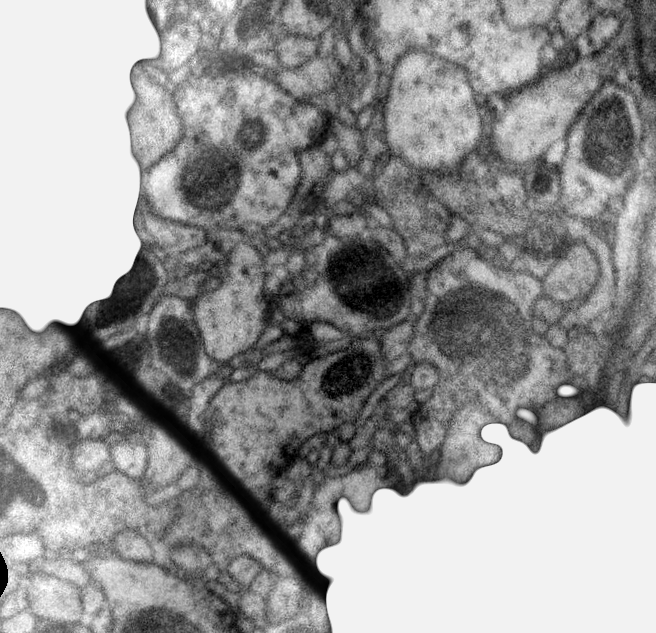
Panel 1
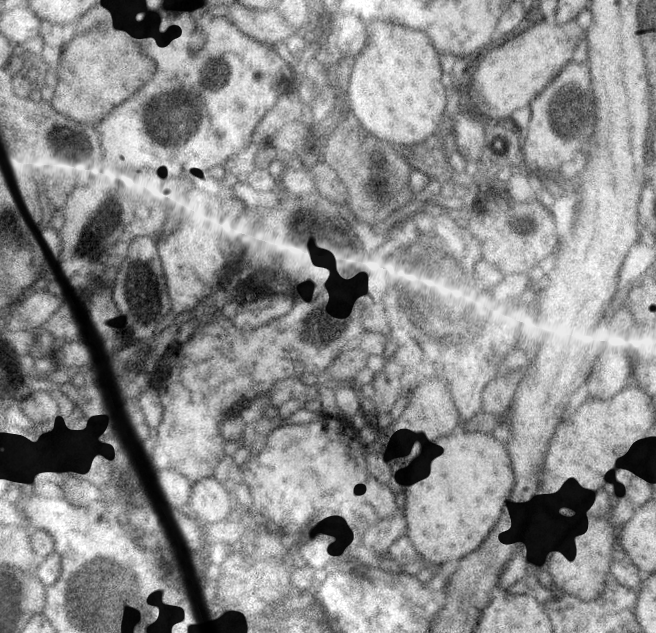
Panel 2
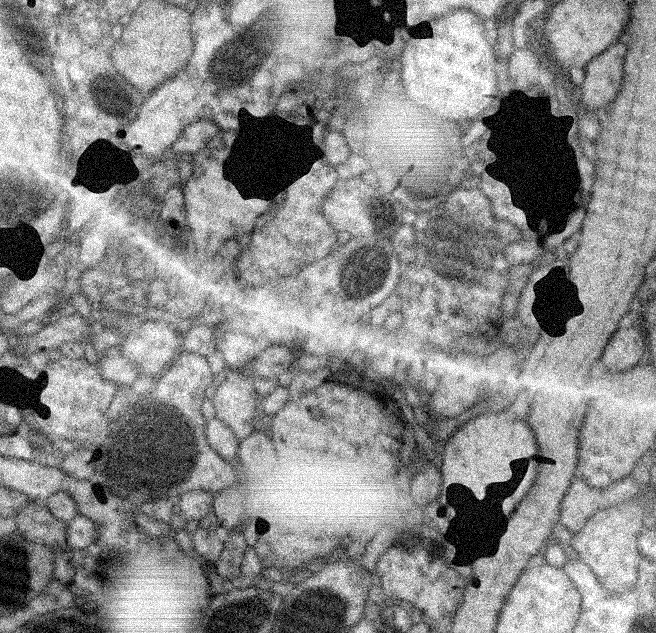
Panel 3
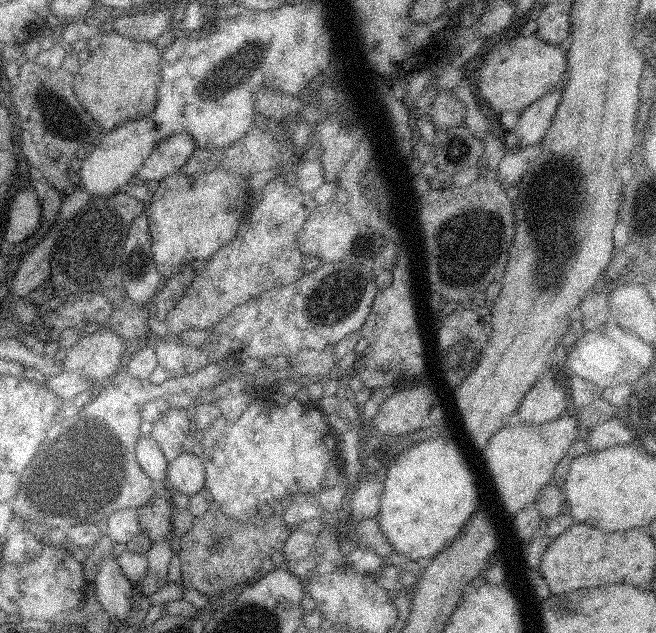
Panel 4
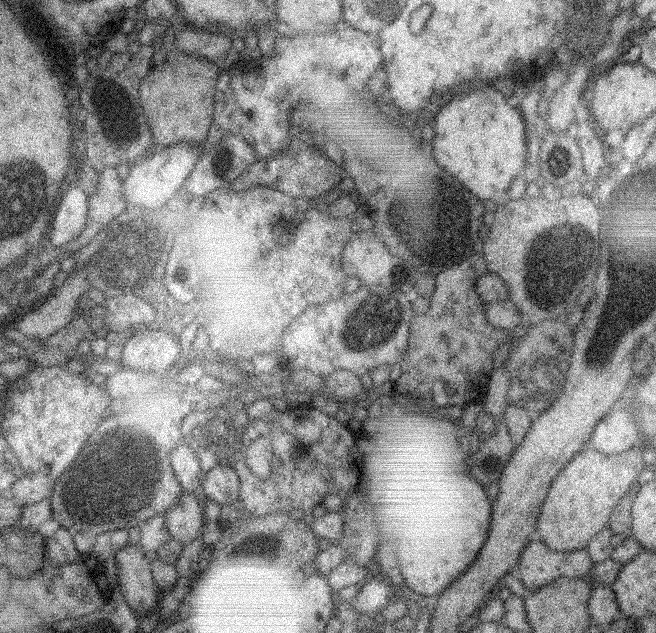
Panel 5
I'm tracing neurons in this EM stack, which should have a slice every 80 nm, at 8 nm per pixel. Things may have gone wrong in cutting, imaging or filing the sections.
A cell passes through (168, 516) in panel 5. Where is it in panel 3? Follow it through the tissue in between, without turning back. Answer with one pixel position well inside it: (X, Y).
(229, 506)

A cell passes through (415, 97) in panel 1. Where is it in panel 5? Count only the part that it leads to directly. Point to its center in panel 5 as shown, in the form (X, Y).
(479, 141)

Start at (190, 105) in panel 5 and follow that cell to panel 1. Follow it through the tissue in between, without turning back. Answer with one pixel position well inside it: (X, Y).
(140, 124)

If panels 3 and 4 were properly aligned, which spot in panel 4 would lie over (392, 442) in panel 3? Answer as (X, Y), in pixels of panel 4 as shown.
(333, 464)

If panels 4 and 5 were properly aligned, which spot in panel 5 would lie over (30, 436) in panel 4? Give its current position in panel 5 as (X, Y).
(74, 437)

